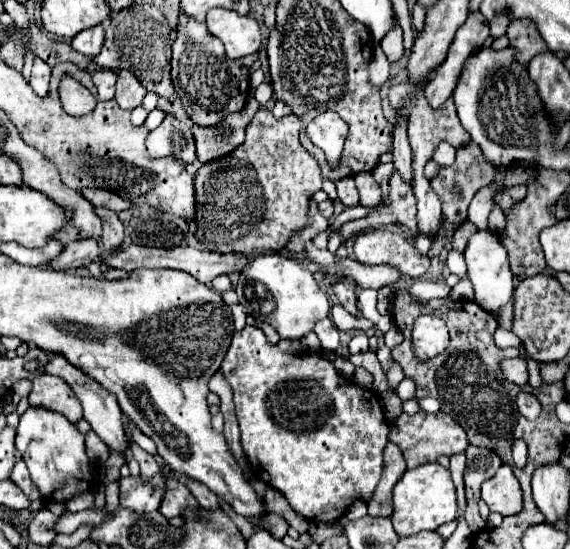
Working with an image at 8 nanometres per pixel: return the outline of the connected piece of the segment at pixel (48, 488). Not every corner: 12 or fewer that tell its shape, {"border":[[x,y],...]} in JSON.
{"border":[[30,406],[16,428],[44,500],[66,502],[96,482],[84,436]]}

